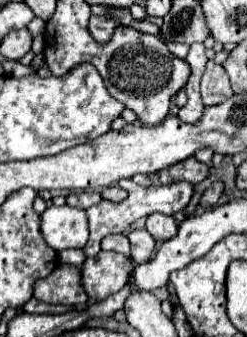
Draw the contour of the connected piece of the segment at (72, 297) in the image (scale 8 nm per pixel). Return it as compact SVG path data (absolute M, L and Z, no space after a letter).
M57 265L53 273L35 283L35 293L39 301L59 303L59 305L81 305L89 301L81 285L81 269L75 265Z

